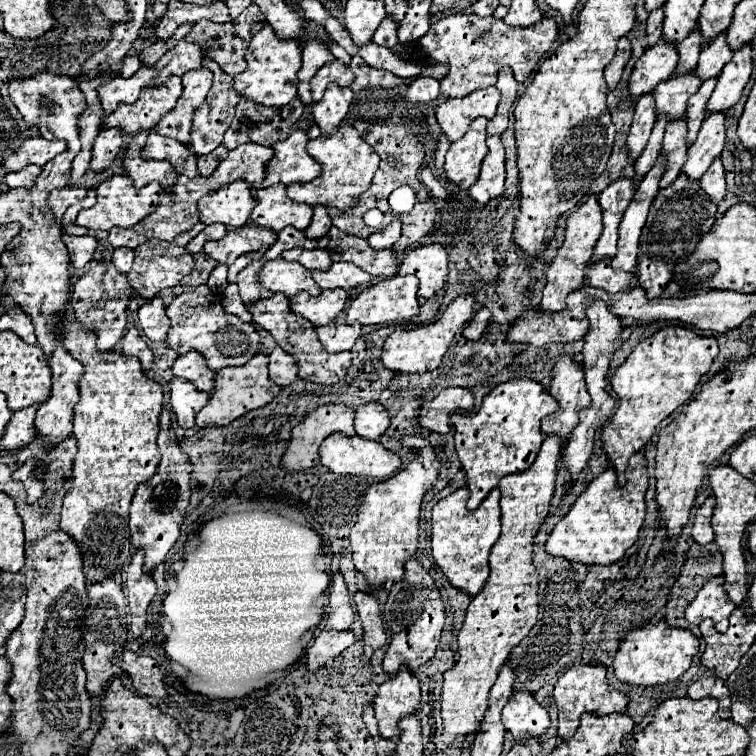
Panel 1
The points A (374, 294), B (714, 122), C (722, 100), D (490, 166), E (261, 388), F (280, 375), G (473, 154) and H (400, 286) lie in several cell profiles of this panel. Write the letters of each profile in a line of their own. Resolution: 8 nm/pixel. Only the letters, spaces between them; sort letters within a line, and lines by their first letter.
A H
B
C
D
E
F
G

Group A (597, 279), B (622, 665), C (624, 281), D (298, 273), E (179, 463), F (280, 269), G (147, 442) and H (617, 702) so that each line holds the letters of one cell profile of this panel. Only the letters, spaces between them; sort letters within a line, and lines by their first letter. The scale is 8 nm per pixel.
A C
B
D F
E
G
H

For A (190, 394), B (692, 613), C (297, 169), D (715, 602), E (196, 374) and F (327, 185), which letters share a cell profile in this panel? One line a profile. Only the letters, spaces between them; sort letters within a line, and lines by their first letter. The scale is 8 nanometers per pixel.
A
B D
C
E
F

